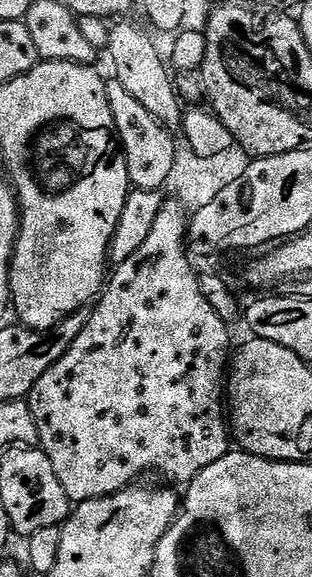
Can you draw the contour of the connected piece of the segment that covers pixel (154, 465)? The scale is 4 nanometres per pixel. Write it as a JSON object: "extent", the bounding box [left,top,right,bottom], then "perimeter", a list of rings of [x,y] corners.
{"extent":[26,197,230,504],"perimeter":[[[169,197],[158,212],[154,228],[150,228],[150,236],[146,236],[142,248],[138,248],[134,256],[130,256],[130,260],[119,263],[115,267],[116,271],[115,269],[111,271],[98,301],[91,307],[86,328],[78,332],[78,340],[70,344],[70,348],[62,356],[62,360],[58,360],[58,364],[42,372],[38,384],[34,384],[34,388],[28,394],[26,401],[34,416],[34,424],[38,424],[39,449],[44,450],[46,456],[50,456],[50,464],[54,464],[54,473],[62,483],[62,488],[66,488],[69,503],[79,504],[110,496],[143,479],[140,477],[151,470],[172,482],[187,484],[193,478],[197,478],[210,464],[214,464],[214,460],[222,460],[222,456],[230,453],[230,426],[226,421],[226,371],[230,366],[230,350],[228,354],[230,326],[220,319],[214,308],[210,308],[210,300],[202,296],[198,270],[192,267],[193,259],[186,249],[185,238],[189,221],[184,205],[178,199]]]}

